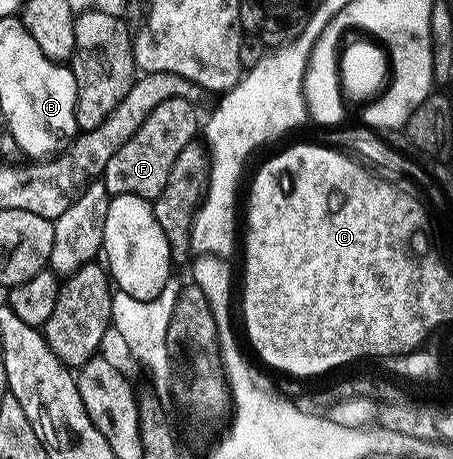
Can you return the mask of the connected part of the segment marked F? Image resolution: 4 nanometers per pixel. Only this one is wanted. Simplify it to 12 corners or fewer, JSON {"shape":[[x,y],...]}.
{"shape":[[189,99],[158,104],[105,166],[109,195],[155,200],[197,137]]}

